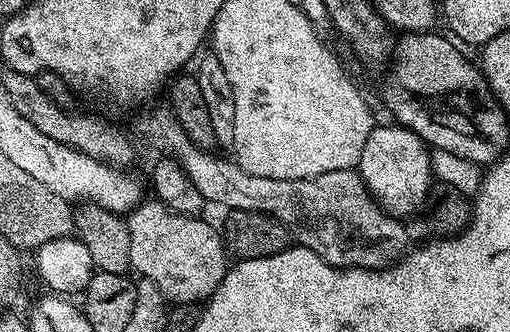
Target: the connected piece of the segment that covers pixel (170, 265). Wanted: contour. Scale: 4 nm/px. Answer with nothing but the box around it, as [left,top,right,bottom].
[125,198,228,305]

